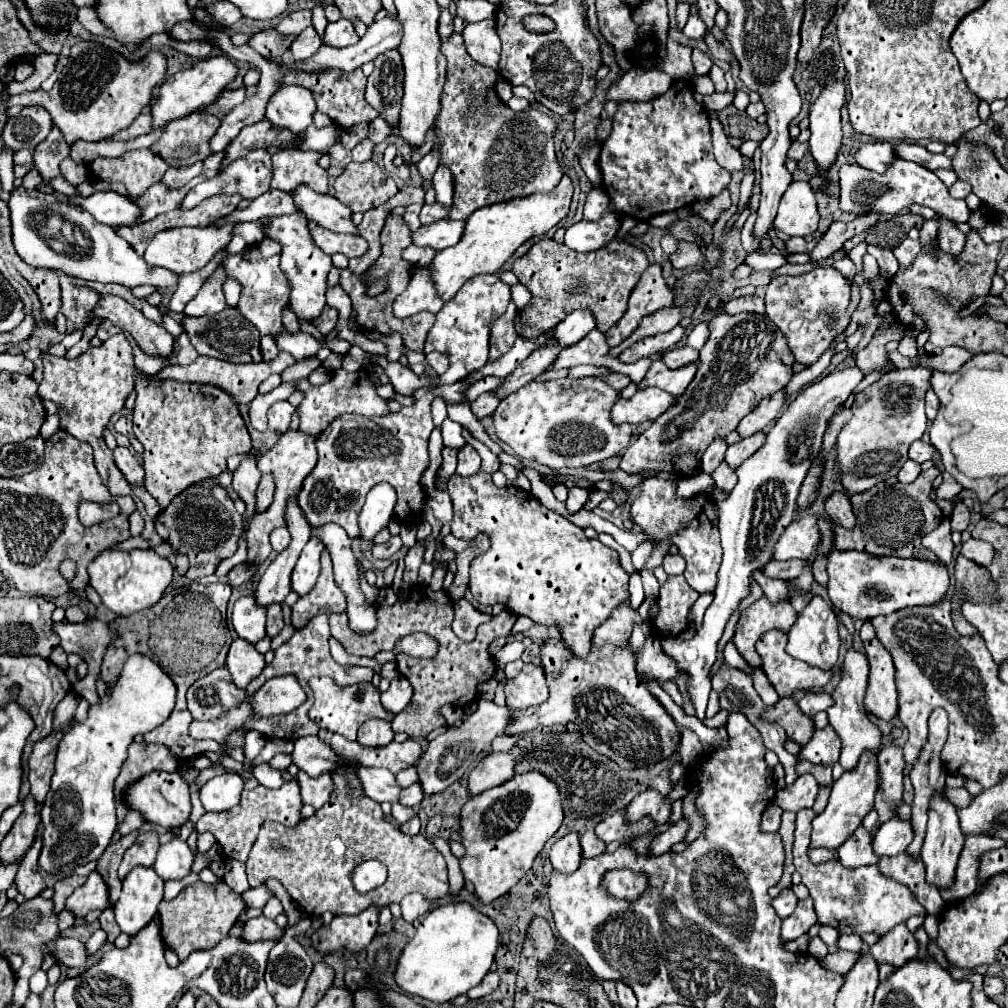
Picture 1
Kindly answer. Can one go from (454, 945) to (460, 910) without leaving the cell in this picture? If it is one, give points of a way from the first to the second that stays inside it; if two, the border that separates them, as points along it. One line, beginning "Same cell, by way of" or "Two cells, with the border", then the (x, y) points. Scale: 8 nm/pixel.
Same cell, by way of (460, 928)

